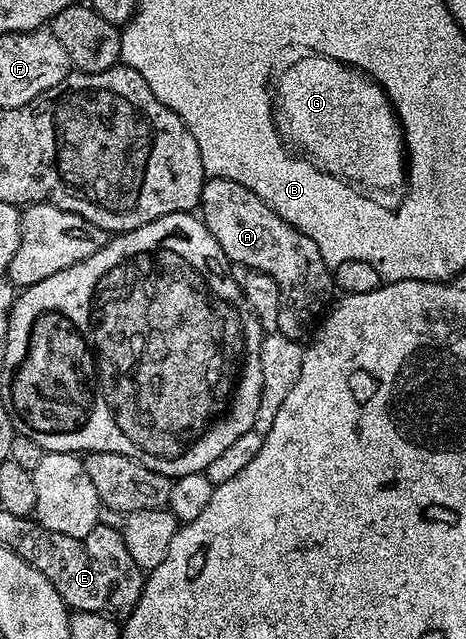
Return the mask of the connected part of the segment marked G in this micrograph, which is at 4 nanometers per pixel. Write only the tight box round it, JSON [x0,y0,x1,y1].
[271,54,407,192]

